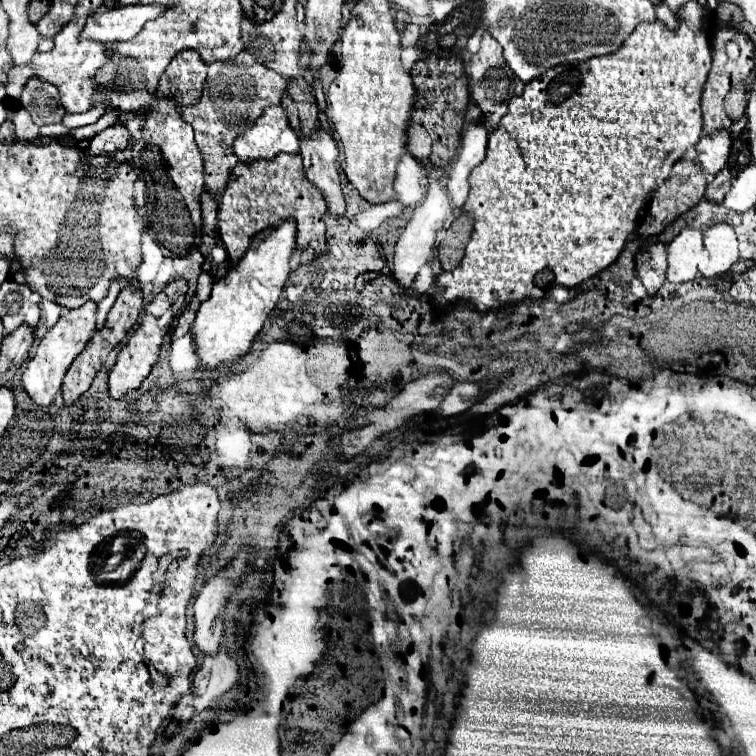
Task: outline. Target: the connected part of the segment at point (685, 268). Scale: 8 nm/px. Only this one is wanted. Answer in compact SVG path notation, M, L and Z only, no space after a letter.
M683 228L669 244L667 244L667 280L669 282L687 282L695 276L723 276L729 272L731 264L739 258L739 248L735 244L735 256L727 256L727 248L723 252L707 252L707 240L703 234L693 228Z

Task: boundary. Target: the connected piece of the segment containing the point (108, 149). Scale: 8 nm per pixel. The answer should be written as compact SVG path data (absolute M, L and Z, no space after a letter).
M113 124L113 126L109 126L107 130L103 130L103 132L99 132L91 142L91 146L89 146L89 154L95 154L95 156L99 156L99 154L115 154L115 152L121 152L121 150L125 150L125 146L127 146L127 140L129 140L129 132L125 130L125 126L123 124Z

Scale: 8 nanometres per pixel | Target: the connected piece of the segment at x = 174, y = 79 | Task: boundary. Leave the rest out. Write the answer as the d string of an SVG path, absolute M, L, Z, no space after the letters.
M185 48L183 52L177 52L177 56L167 66L157 88L157 96L173 96L179 108L195 104L201 100L205 78L207 64L203 64L195 50Z

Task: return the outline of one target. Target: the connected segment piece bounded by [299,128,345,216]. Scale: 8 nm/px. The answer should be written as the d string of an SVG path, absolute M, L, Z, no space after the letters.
M317 128L309 136L299 136L299 146L307 178L323 192L325 200L329 202L329 210L341 216L345 212L345 198L337 172L339 148L333 136L327 130Z

